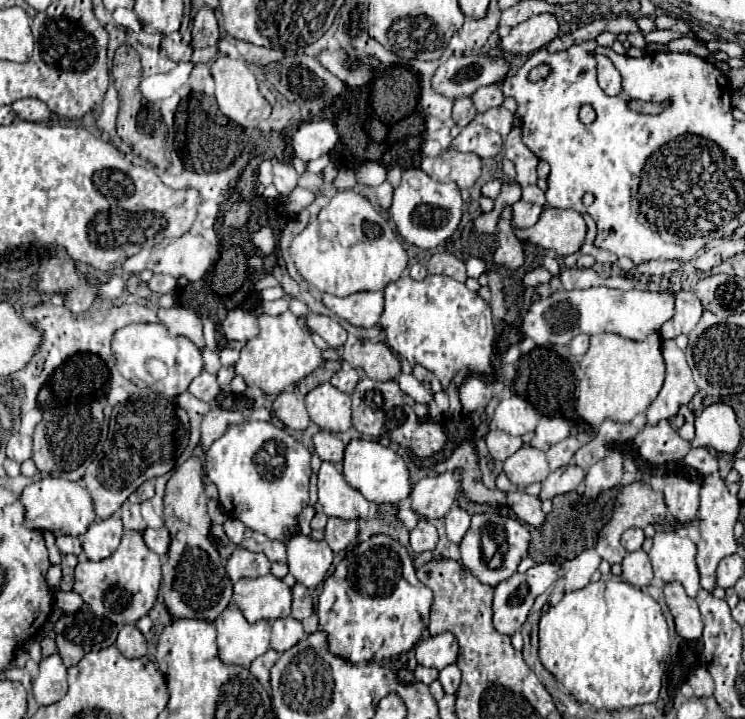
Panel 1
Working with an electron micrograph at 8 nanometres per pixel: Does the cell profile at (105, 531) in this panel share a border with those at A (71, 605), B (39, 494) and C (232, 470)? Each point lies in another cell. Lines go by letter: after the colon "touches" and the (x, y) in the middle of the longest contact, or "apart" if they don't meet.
A: apart
B: touches (88, 528)
C: apart

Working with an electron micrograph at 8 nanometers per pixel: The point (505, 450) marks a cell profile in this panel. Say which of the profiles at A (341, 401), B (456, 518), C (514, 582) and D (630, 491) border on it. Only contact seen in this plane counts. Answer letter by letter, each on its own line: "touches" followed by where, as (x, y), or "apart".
A: apart
B: apart
C: apart
D: apart

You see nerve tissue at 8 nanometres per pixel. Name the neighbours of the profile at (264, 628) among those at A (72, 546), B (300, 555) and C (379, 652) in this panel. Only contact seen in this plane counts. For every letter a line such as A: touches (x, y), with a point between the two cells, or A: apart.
A: apart
B: apart
C: apart

